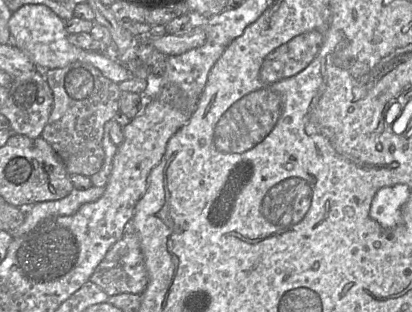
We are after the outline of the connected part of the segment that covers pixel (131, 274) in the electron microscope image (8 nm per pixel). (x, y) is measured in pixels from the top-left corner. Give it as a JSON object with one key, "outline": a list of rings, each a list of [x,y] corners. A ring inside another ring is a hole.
{"outline":[[[128,229],[112,245],[89,280],[108,296],[143,293],[148,275],[140,240],[133,230]]]}

